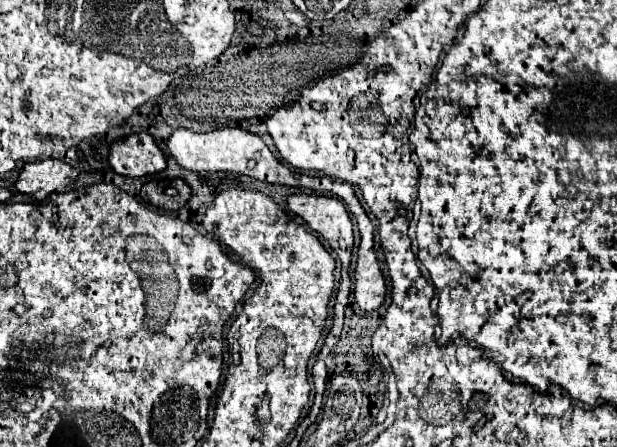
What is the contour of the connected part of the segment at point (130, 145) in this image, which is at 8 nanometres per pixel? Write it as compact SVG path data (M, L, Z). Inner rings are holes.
M140 132L112 144L110 164L116 174L142 178L162 172L166 168L166 156L152 134Z

